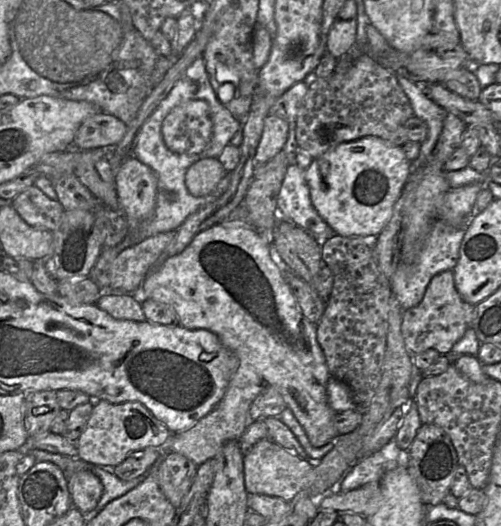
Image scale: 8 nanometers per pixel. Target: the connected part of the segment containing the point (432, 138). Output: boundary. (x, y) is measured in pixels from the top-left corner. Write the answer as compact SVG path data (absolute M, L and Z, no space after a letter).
M397 76L397 79L411 103L415 117L423 120L428 128L427 138L421 143L419 156L413 161L412 171L415 171L416 168L424 167L428 162L442 132L447 111L425 94L426 84L416 84L404 76Z

